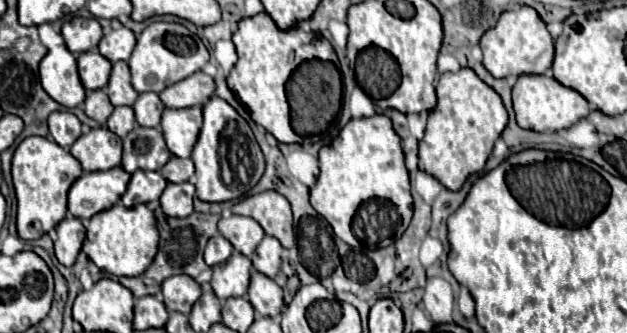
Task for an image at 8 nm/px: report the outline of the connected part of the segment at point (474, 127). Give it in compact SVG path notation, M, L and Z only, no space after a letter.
M460 68L458 72L444 72L436 86L438 102L428 112L426 134L420 142L418 168L436 176L446 188L460 190L470 174L484 168L496 138L508 122L502 98L482 82L474 70Z

